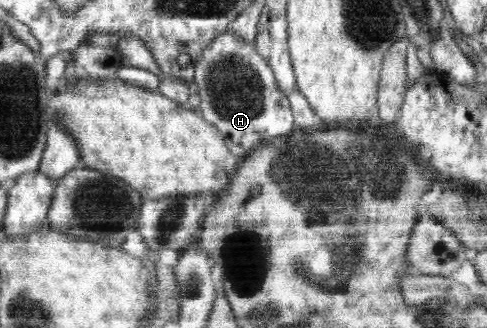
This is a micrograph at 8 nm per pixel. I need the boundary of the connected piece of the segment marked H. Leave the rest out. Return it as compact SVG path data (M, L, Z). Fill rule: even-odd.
M224 31L198 56L193 84L194 92L200 96L196 110L224 135L225 144L234 157L242 159L259 144L294 131L289 98L276 87L274 72L262 60L254 43L243 43L241 37Z

